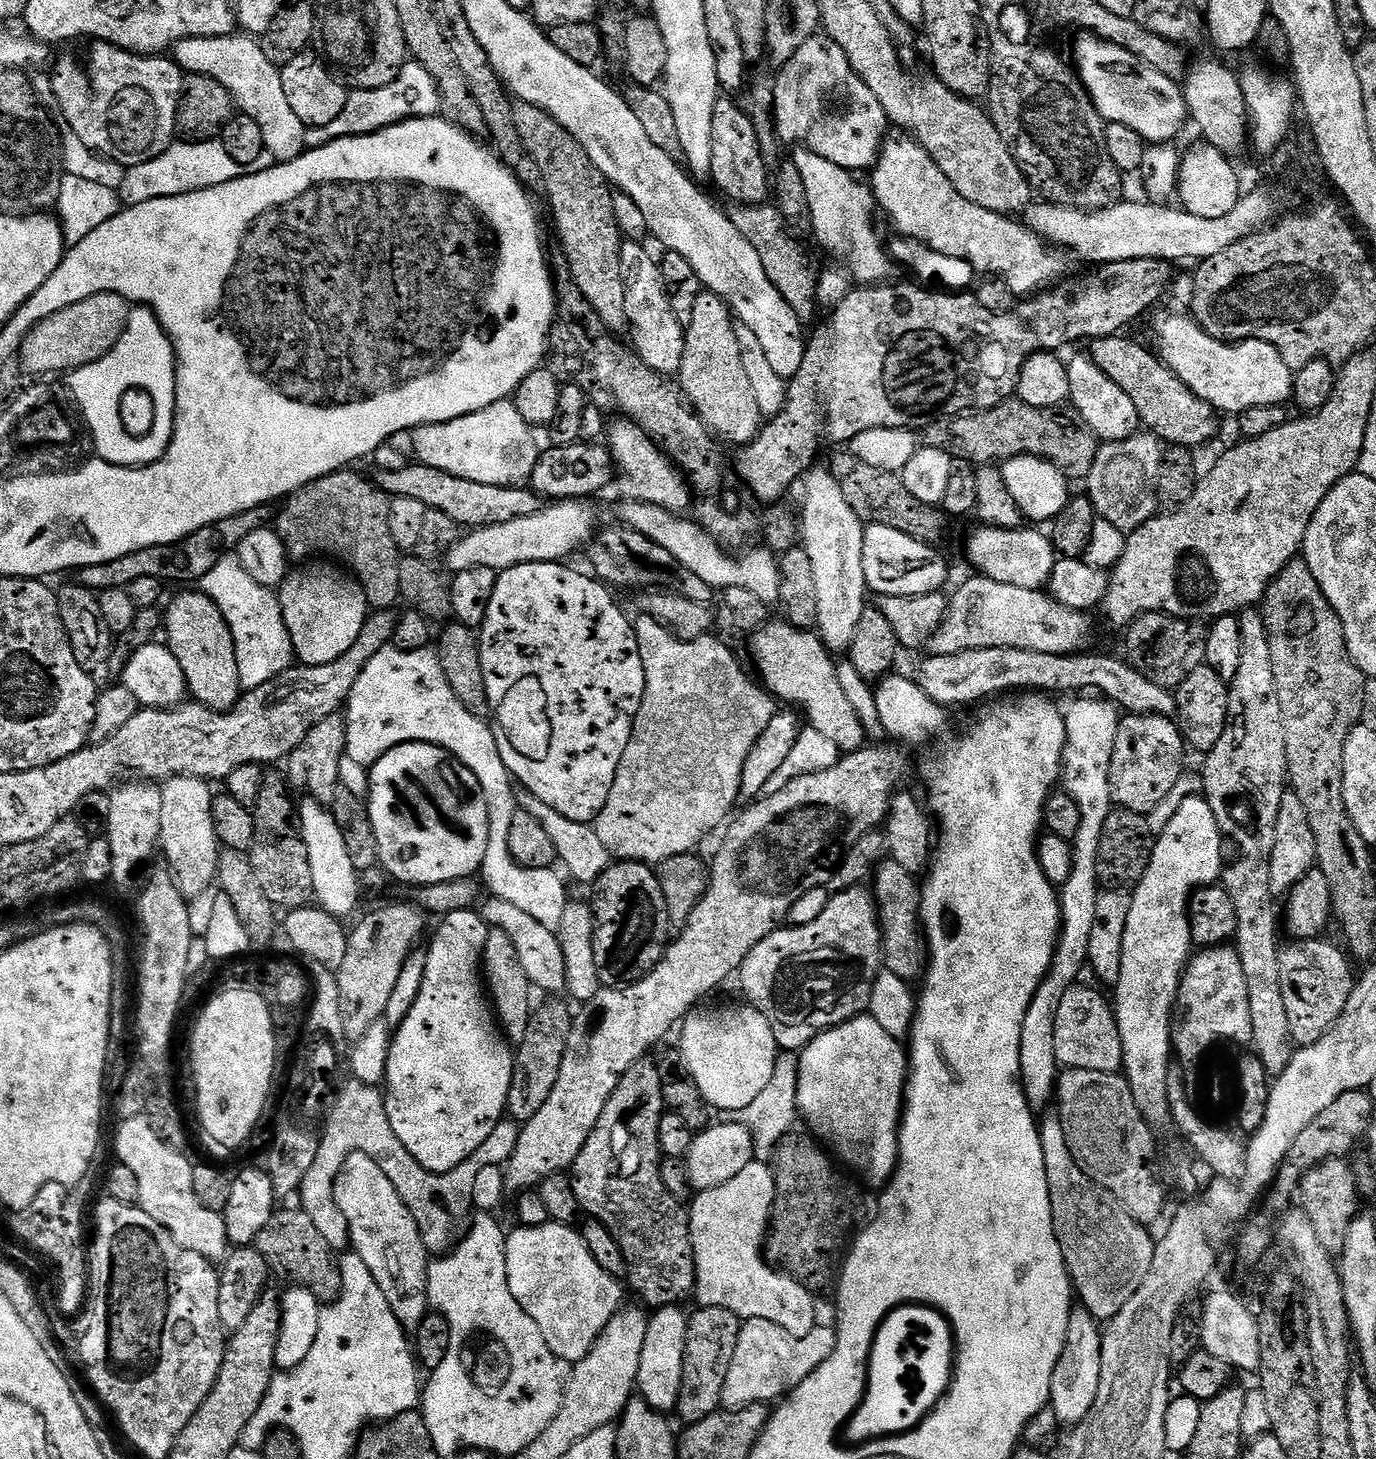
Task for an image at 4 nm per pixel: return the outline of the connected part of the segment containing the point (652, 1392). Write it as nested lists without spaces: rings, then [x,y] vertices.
[[[680,1306],[657,1308],[649,1315],[646,1326],[646,1342],[642,1342],[642,1362],[638,1362],[636,1388],[639,1395],[651,1408],[665,1414],[675,1409],[684,1377],[686,1362],[686,1330],[688,1329],[687,1311]]]

